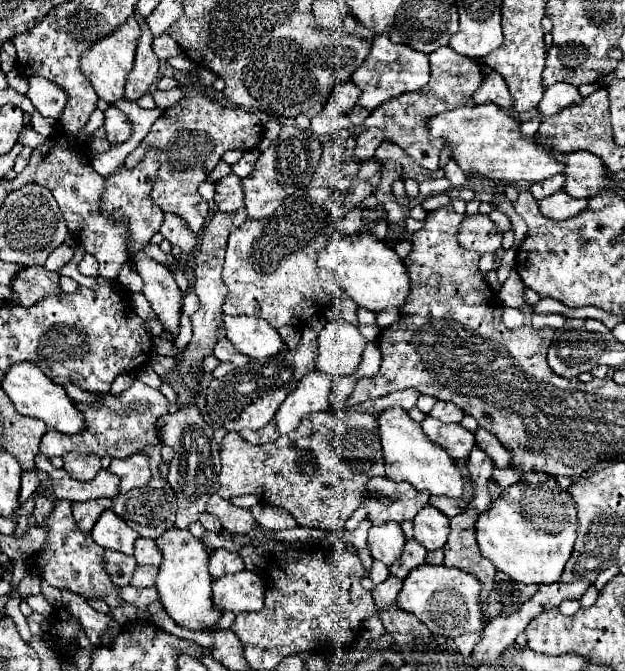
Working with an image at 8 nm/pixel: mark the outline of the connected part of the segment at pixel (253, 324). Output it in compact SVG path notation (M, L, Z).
M223 315L223 329L225 339L229 339L237 351L253 359L269 357L285 349L279 333L253 315Z

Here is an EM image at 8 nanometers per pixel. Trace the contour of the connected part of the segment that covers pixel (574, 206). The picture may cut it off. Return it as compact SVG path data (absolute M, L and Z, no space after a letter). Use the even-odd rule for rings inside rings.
M557 191L545 199L539 199L537 203L545 217L563 221L563 219L569 219L569 217L575 217L577 213L581 213L581 209L585 209L585 205L587 205L587 199L573 199L565 191Z

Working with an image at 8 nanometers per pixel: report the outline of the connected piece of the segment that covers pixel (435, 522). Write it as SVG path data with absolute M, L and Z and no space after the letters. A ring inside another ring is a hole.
M425 505L425 509L421 509L421 513L417 513L415 521L415 539L427 547L429 551L441 549L447 543L447 535L449 535L449 517L445 517L441 511L437 511L431 505Z

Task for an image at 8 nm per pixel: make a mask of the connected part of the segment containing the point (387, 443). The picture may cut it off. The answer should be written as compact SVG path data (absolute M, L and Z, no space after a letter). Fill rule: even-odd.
M393 407L379 415L379 439L383 447L385 471L387 477L393 481L409 481L419 491L429 491L431 495L447 495L447 497L461 497L465 479L457 467L457 463L445 453L445 449L433 445L421 431L421 425L413 421L405 409Z

